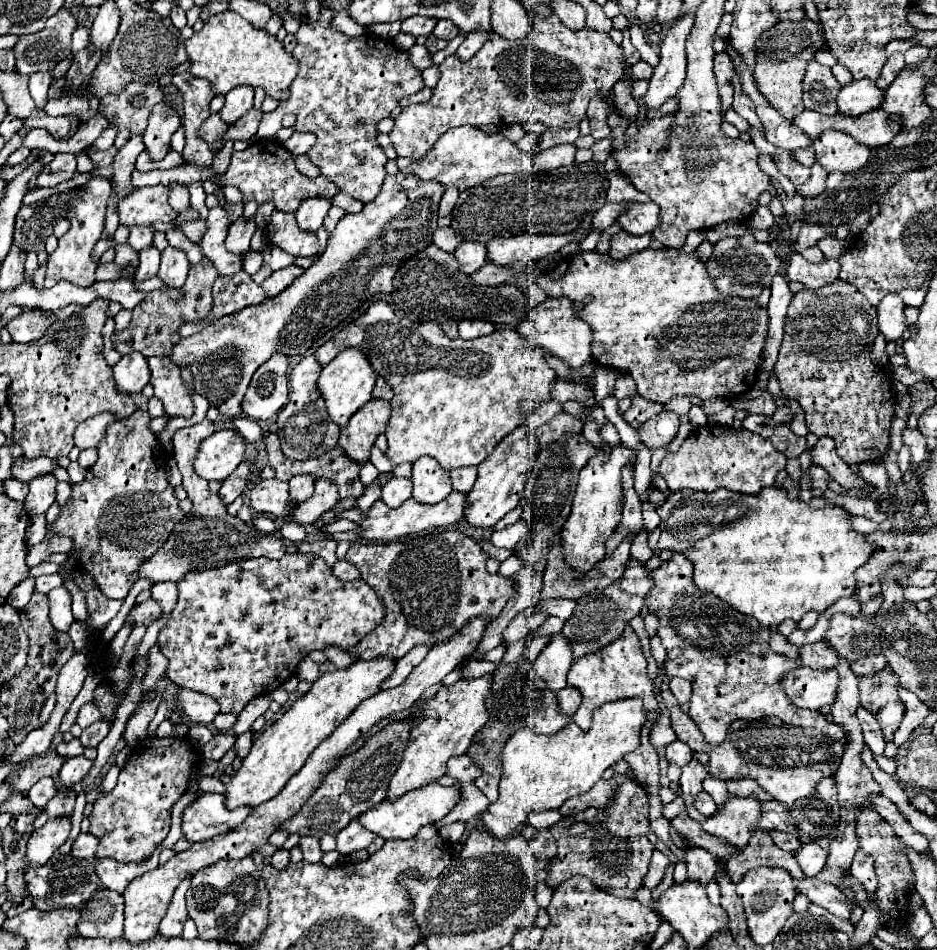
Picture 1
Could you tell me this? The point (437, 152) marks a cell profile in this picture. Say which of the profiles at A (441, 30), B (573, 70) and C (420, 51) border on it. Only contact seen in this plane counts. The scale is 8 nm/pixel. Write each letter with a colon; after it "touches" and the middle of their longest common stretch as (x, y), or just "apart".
A: apart
B: touches (445, 132)
C: apart

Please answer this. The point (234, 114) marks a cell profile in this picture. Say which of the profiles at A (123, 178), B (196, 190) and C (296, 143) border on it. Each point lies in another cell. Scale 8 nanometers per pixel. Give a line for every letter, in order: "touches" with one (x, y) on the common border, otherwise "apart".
A: apart
B: apart
C: apart

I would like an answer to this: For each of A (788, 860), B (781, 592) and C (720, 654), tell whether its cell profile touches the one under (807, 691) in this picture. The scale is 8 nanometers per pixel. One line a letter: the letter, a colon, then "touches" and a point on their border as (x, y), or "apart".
A: apart
B: apart
C: touches (788, 697)

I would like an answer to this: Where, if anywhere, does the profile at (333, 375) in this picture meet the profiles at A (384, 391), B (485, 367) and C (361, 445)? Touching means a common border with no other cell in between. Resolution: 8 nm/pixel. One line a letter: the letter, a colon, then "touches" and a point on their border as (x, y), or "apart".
A: touches (373, 388)
B: touches (354, 349)
C: touches (355, 412)

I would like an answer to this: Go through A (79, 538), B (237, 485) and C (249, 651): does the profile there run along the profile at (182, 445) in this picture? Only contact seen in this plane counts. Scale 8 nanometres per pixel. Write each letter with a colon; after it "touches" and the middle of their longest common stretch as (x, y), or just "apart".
A: touches (159, 548)
B: touches (222, 499)
C: touches (230, 563)

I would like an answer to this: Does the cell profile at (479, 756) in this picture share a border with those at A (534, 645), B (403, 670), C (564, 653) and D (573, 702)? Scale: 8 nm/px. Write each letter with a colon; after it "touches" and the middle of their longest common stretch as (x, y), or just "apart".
A: touches (528, 660)
B: apart
C: touches (535, 671)
D: touches (560, 713)

